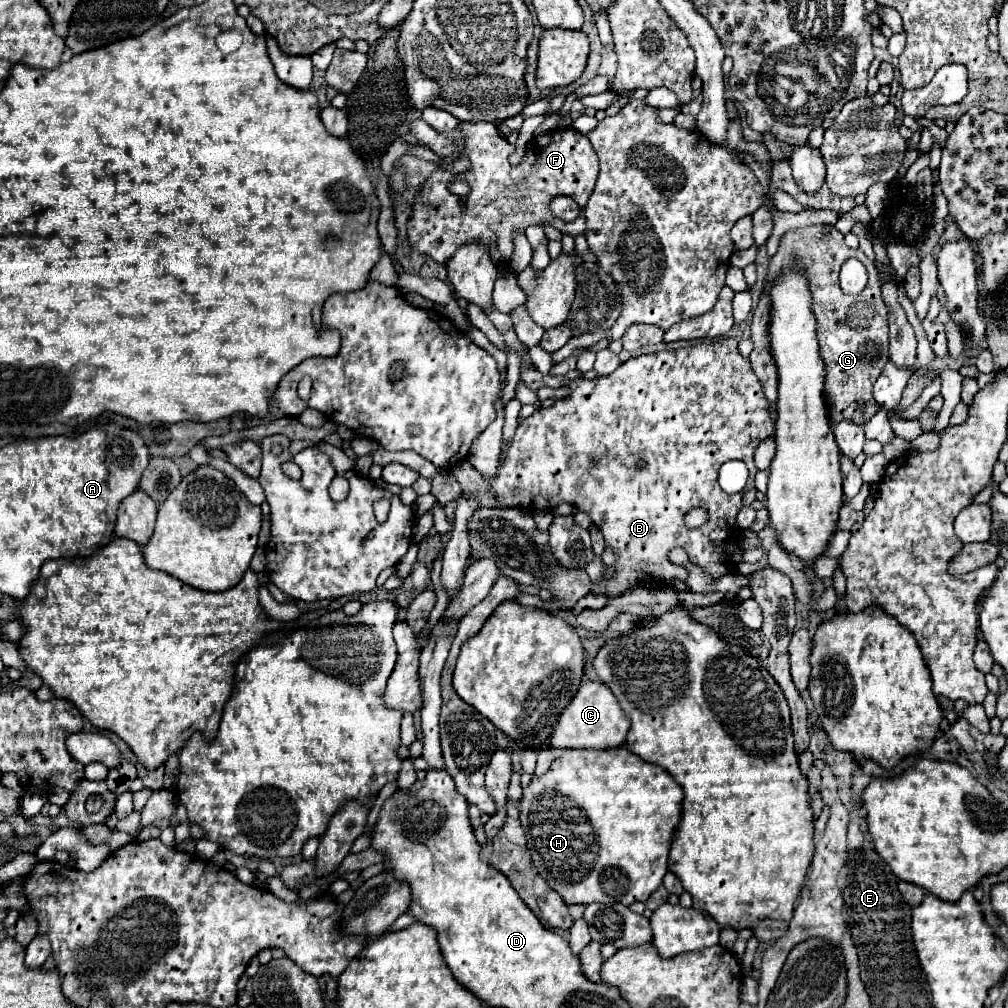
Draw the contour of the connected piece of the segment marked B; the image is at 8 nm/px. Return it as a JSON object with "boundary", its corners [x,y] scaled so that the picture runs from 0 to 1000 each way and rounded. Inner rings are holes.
{"boundary":[[[720,335],[716,339],[708,339],[708,341],[692,341],[692,343],[683,343],[683,345],[675,345],[675,347],[655,347],[655,349],[645,349],[645,351],[637,351],[637,353],[629,353],[621,359],[617,359],[605,373],[601,375],[589,375],[589,377],[579,377],[579,375],[569,375],[565,377],[563,381],[560,381],[565,391],[562,395],[556,395],[554,399],[550,399],[546,405],[540,405],[540,407],[532,407],[526,415],[522,415],[514,425],[512,425],[512,431],[506,438],[500,440],[500,454],[496,456],[494,460],[494,468],[492,472],[480,472],[486,488],[490,490],[492,498],[496,504],[516,504],[520,508],[530,508],[530,506],[550,506],[552,502],[563,498],[567,500],[571,506],[575,508],[581,508],[587,518],[591,520],[591,524],[597,528],[599,536],[601,536],[601,546],[597,550],[597,558],[601,562],[609,562],[611,563],[611,571],[605,573],[603,577],[599,577],[597,581],[593,581],[593,587],[595,589],[603,589],[605,593],[617,589],[619,585],[623,585],[625,581],[629,581],[633,575],[641,573],[641,571],[647,571],[647,573],[657,573],[657,575],[667,575],[667,573],[673,573],[673,575],[681,575],[681,563],[675,562],[675,560],[667,560],[663,556],[663,550],[665,546],[669,544],[679,544],[685,558],[687,560],[692,560],[696,562],[702,569],[706,571],[716,571],[724,565],[724,558],[720,558],[720,540],[722,540],[722,532],[724,532],[724,526],[726,526],[726,536],[730,536],[732,528],[730,528],[730,510],[732,506],[736,504],[736,492],[738,488],[746,486],[748,484],[748,470],[750,470],[750,462],[748,462],[748,444],[762,433],[768,431],[768,419],[764,415],[764,409],[762,409],[762,403],[764,399],[760,397],[758,389],[756,389],[756,383],[754,383],[754,377],[750,375],[748,367],[744,365],[744,359],[742,355],[736,355],[732,351],[732,339],[728,335]],[[722,456],[736,456],[742,466],[744,466],[744,474],[742,474],[742,480],[736,488],[732,490],[720,490],[714,482],[712,482],[712,466],[718,458]],[[633,458],[639,458],[633,466],[631,466],[631,460]],[[685,504],[700,504],[702,510],[704,510],[704,516],[700,522],[696,524],[688,524],[688,526],[683,526],[679,522],[679,510],[685,506]]]}

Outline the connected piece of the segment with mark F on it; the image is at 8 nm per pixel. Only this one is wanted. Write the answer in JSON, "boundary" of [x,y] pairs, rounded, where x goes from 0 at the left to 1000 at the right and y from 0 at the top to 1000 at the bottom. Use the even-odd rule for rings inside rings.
{"boundary":[[[456,121],[454,129],[460,137],[460,155],[466,161],[462,171],[450,171],[442,163],[435,163],[433,169],[415,187],[409,212],[405,216],[407,244],[423,254],[429,254],[437,262],[444,262],[450,250],[460,242],[476,242],[486,250],[488,262],[496,270],[506,270],[510,252],[510,230],[520,230],[524,224],[538,224],[540,220],[563,232],[567,236],[579,232],[581,218],[573,214],[562,222],[550,216],[544,208],[544,200],[554,194],[565,194],[575,206],[581,204],[593,175],[593,155],[581,135],[569,127],[552,127],[548,131],[532,135],[520,149],[516,163],[506,163],[506,153],[512,149],[488,121]],[[460,177],[466,183],[464,194],[452,194],[446,190],[446,181]]]}

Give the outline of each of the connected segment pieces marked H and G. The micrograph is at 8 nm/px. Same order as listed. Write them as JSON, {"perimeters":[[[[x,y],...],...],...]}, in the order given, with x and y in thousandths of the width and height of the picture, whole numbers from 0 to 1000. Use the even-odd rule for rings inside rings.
{"perimeters":[[[[613,740],[607,744],[575,744],[575,742],[565,742],[560,744],[556,752],[552,752],[546,760],[546,764],[538,770],[530,770],[524,782],[520,782],[520,788],[516,792],[516,815],[522,827],[522,841],[526,845],[526,851],[534,863],[534,867],[544,875],[548,883],[552,883],[562,897],[587,897],[587,895],[597,895],[597,897],[619,897],[625,899],[631,893],[641,895],[643,889],[657,877],[657,871],[663,863],[663,843],[665,843],[665,831],[669,821],[673,819],[675,813],[675,800],[677,800],[677,782],[667,774],[667,770],[647,758],[625,746],[621,740]]],[[[804,224],[780,230],[770,254],[764,260],[762,276],[768,276],[770,268],[780,264],[786,254],[792,254],[796,258],[804,274],[808,313],[812,317],[812,341],[819,361],[819,401],[825,407],[823,417],[825,421],[829,421],[841,415],[855,423],[869,409],[865,381],[881,359],[881,310],[875,298],[873,268],[859,256],[853,246],[843,248],[829,224]],[[843,254],[851,256],[861,268],[861,282],[851,294],[837,292],[831,282],[833,264]]]]}

